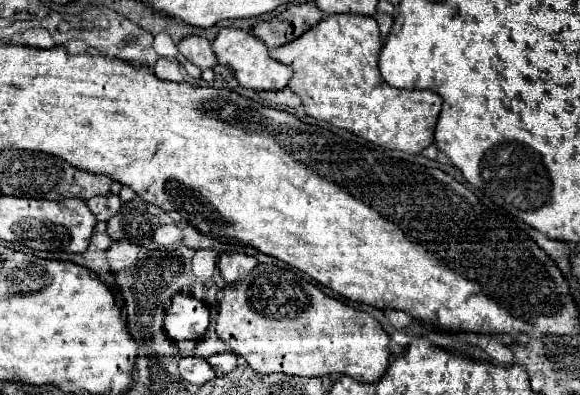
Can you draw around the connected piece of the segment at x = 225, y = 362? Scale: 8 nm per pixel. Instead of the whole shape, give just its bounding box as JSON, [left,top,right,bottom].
[207,353,237,375]

